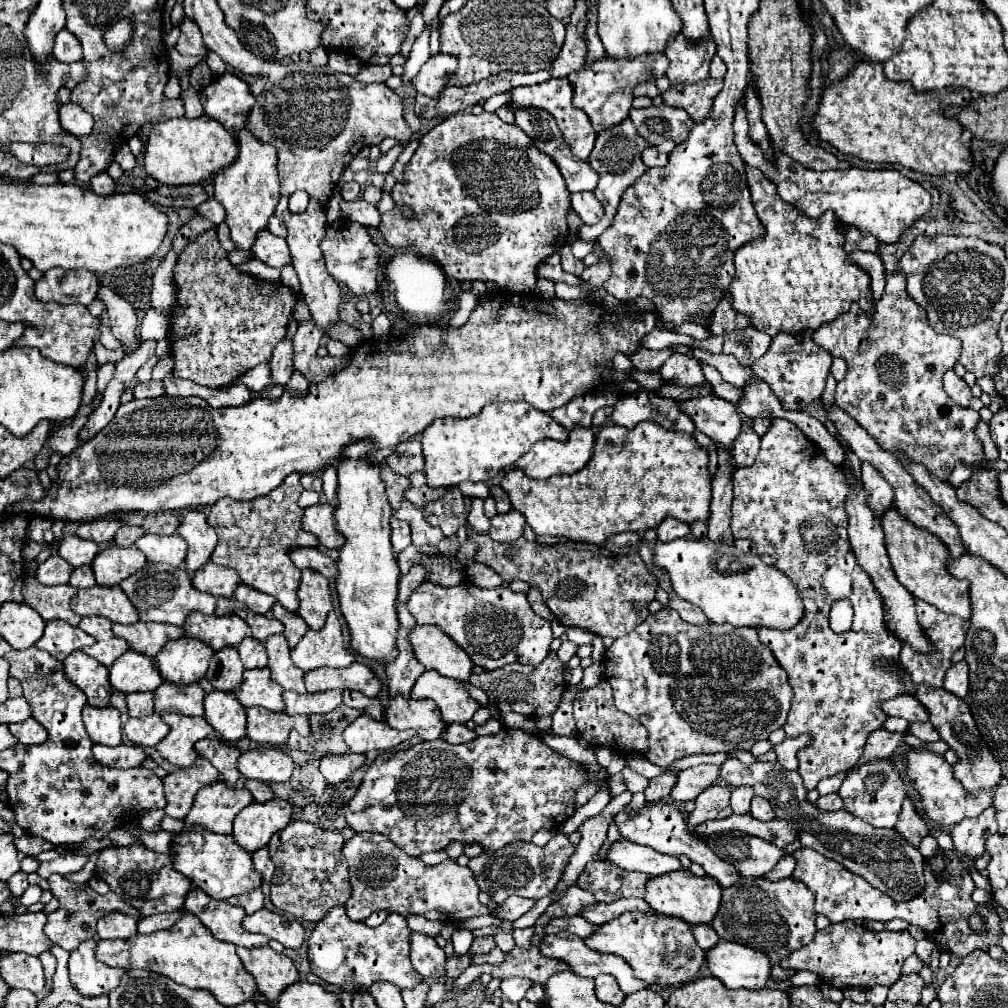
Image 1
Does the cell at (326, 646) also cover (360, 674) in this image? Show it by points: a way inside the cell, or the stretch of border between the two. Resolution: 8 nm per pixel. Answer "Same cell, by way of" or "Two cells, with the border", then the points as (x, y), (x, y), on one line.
Two cells, with the border (305, 672), (320, 667), (349, 667), (352, 663), (355, 663), (355, 661)

